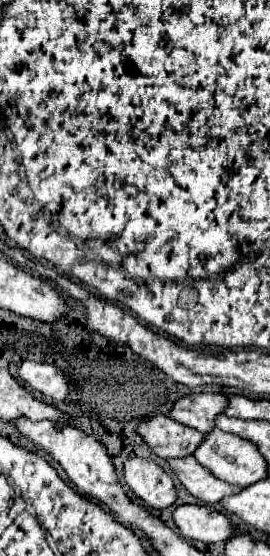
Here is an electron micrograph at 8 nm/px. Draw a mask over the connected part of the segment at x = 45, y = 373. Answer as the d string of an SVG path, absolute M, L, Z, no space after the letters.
M22 362L18 366L18 378L28 384L32 390L40 392L42 396L62 402L68 394L68 380L66 376L50 364L40 362Z

